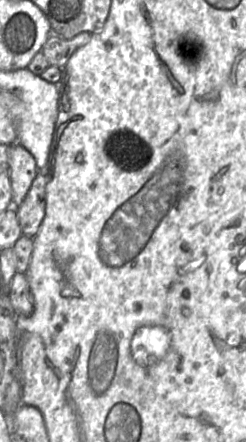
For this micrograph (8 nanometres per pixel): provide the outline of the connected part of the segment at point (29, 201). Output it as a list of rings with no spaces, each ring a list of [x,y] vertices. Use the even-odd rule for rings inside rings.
[[[37,173],[23,202],[17,207],[16,213],[22,233],[34,238],[45,217],[46,208],[46,176]]]

